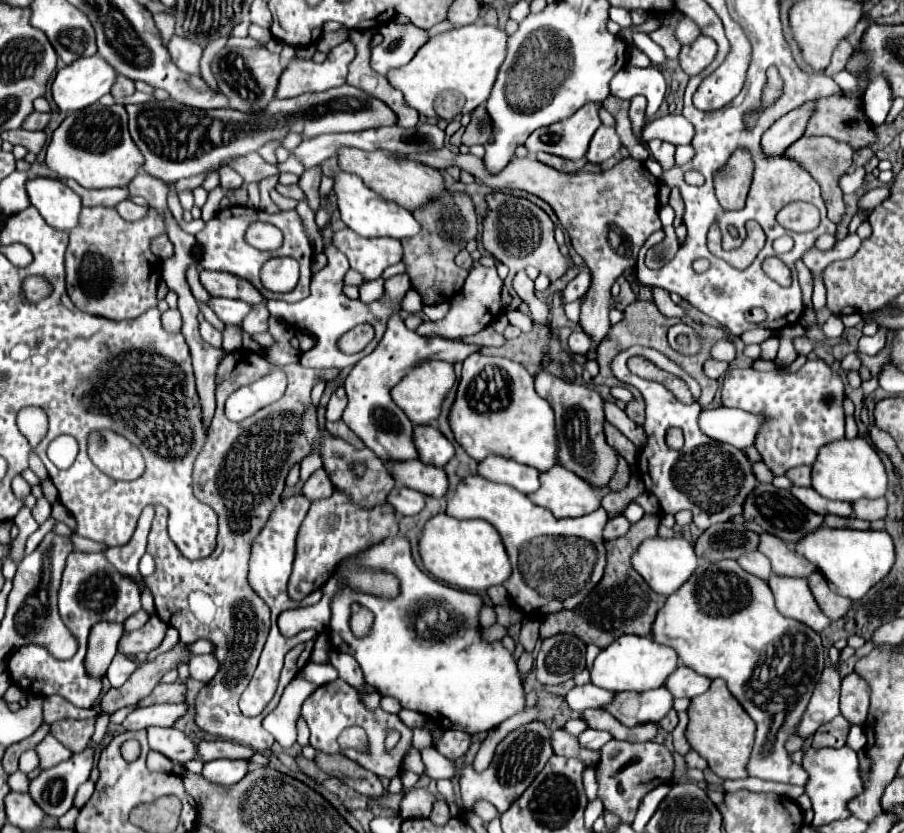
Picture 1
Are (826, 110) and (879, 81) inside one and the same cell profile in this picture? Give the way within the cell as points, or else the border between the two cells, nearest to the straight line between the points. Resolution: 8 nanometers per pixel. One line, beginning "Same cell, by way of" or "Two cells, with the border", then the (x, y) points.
Two cells, with the border (870, 80), (868, 83), (868, 87), (865, 89), (863, 93), (863, 105), (865, 108), (867, 119), (870, 119), (870, 122), (875, 127)

